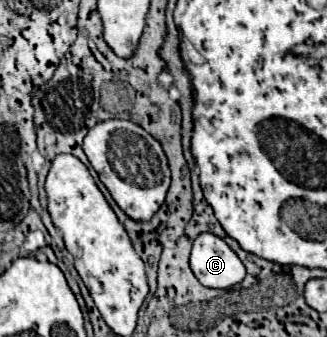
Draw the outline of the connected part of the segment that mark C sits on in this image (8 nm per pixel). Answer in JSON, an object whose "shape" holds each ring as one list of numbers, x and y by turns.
{"shape":[[201,233,193,241,189,265,199,283,213,289,229,289,245,277,241,259,213,233]]}

